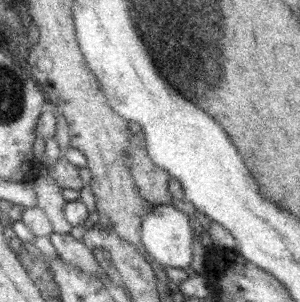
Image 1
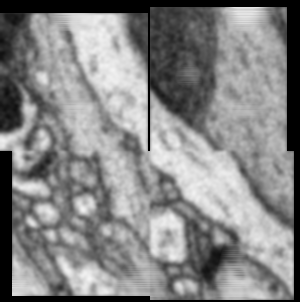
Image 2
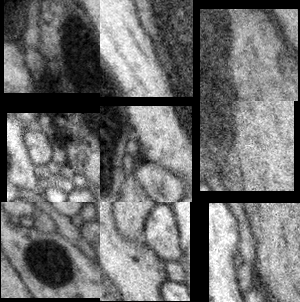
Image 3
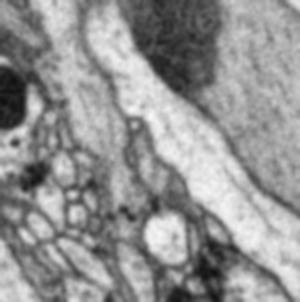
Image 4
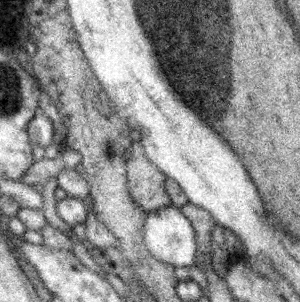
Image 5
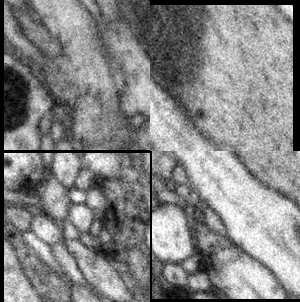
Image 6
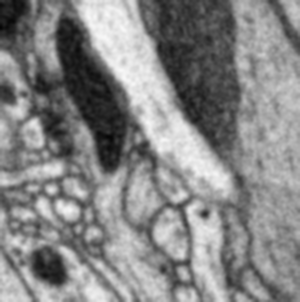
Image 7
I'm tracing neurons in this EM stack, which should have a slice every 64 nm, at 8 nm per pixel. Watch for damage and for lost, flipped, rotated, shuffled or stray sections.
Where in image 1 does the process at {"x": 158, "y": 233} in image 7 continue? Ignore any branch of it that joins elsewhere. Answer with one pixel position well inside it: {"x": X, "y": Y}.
{"x": 166, "y": 234}

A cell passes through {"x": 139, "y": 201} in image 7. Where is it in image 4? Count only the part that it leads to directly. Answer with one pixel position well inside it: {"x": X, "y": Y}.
{"x": 156, "y": 177}

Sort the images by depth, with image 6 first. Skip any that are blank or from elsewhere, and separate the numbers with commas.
6, 4, 1, 2, 5, 7, 3

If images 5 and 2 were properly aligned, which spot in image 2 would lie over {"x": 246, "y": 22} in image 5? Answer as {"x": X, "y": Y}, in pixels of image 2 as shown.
{"x": 232, "y": 29}

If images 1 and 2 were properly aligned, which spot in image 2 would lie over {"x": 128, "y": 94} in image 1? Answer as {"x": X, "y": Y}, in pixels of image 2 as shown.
{"x": 126, "y": 106}

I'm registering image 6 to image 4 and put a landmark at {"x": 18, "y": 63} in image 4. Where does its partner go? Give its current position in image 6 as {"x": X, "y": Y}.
{"x": 21, "y": 61}

